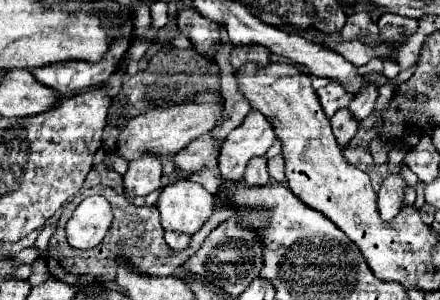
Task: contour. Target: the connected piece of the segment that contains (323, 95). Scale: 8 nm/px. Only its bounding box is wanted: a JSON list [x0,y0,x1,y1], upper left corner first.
[316,80,354,118]

